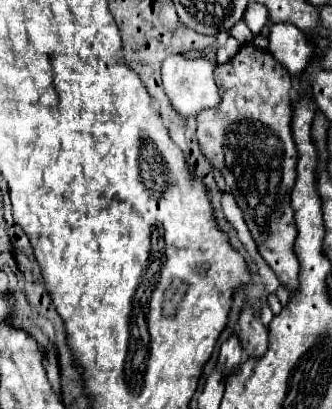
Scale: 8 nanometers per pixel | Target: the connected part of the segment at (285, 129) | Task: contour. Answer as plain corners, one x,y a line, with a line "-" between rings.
252,43
242,45
238,55
214,69
214,79
220,93
220,103
198,115
198,141
208,161
224,175
226,185
232,189
238,207
244,213
244,221
258,245
260,255
272,267
278,281
294,295
298,291
300,261
294,253
294,241
298,235
294,223
294,209
290,205
290,193
296,183
298,149
292,137
292,81
290,73
268,53

